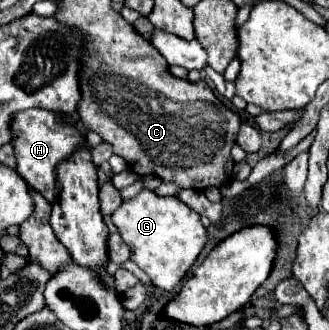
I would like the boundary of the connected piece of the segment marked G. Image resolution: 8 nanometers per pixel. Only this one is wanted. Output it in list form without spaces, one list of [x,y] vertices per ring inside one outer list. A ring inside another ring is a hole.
[[[142,191],[134,199],[124,201],[114,211],[112,221],[130,247],[130,259],[164,291],[174,291],[180,285],[208,241],[208,233],[194,209],[178,197],[158,197],[154,191]]]

